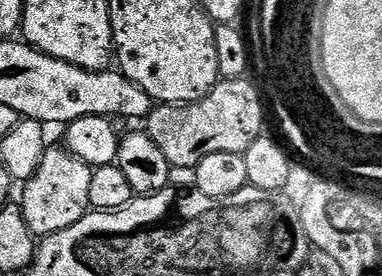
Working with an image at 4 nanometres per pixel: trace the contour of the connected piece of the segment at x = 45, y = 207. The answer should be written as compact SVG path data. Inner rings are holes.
M64 146L45 147L38 170L23 185L22 215L33 236L43 238L74 226L90 210L90 178L94 168Z

